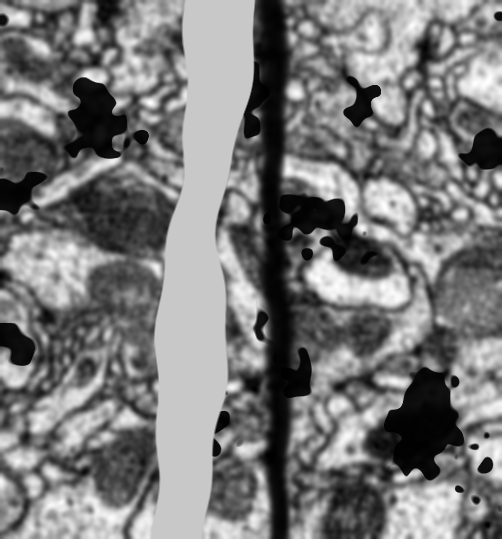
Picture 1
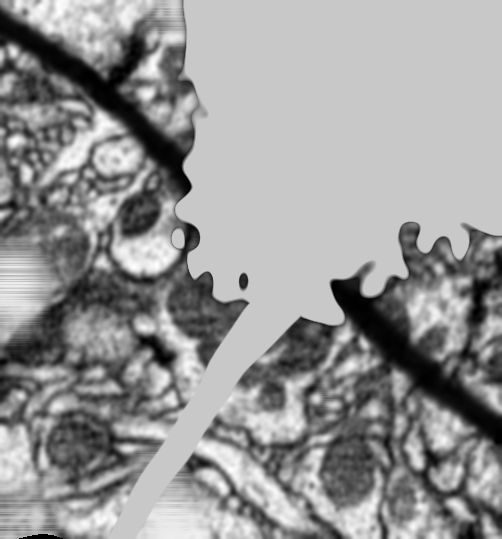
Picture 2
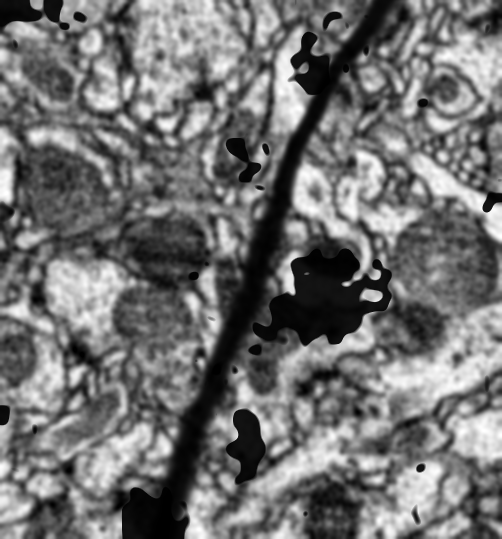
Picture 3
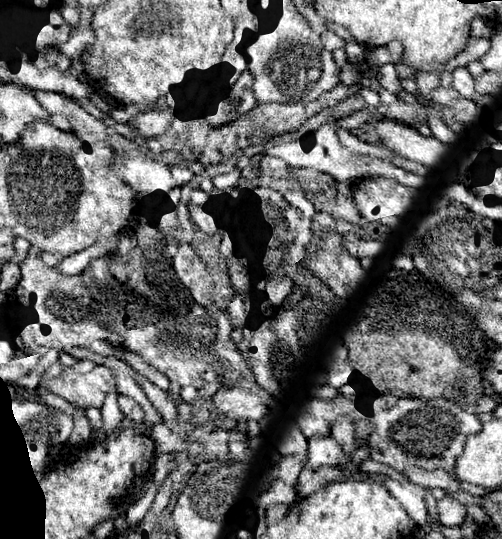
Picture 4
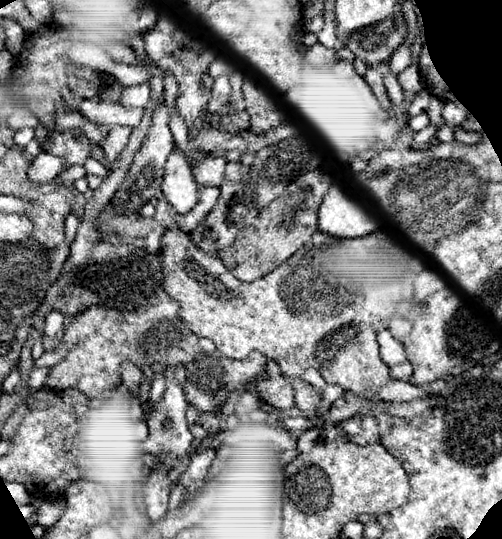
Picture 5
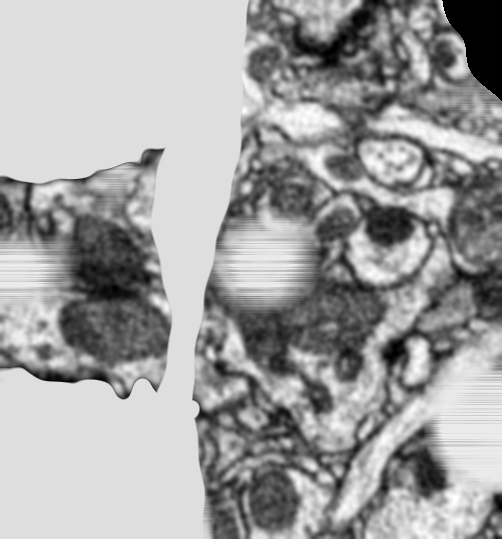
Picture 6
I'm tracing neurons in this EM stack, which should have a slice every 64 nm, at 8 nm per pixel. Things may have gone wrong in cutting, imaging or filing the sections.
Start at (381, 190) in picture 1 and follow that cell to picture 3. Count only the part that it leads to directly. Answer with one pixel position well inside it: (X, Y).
(363, 173)

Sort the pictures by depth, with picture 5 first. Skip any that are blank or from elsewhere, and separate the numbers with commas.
5, 1, 3, 6, 2, 4

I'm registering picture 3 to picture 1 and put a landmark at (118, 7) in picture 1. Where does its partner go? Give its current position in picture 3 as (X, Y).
(134, 29)

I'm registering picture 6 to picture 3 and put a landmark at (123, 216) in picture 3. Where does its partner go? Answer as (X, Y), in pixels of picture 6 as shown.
(32, 235)

